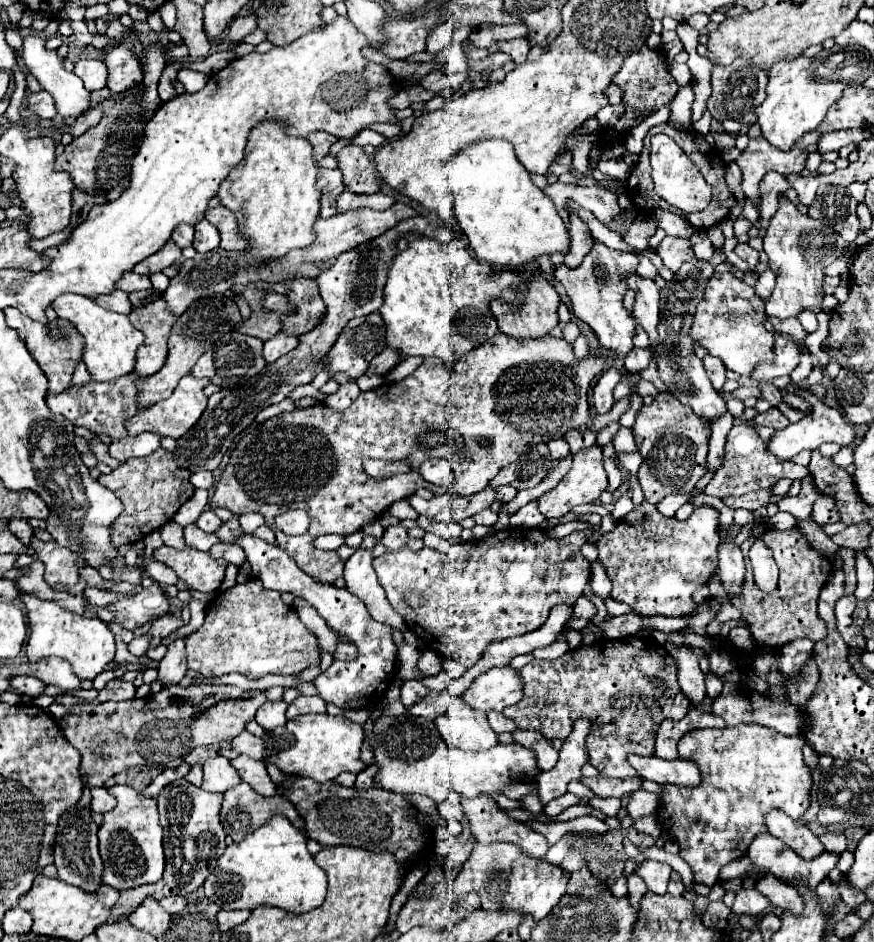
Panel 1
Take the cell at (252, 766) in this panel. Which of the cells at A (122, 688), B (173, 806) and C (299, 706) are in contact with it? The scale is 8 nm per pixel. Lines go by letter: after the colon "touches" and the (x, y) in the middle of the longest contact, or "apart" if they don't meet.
A: apart
B: apart
C: apart

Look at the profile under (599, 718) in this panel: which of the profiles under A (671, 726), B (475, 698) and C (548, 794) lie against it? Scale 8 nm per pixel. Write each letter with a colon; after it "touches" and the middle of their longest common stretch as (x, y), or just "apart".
A: touches (658, 727)
B: touches (522, 693)
C: touches (588, 735)

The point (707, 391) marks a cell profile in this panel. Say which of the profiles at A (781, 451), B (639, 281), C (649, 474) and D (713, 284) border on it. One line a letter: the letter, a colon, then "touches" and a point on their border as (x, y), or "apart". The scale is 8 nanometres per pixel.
A: apart
B: touches (658, 320)
C: touches (688, 406)
D: touches (696, 307)

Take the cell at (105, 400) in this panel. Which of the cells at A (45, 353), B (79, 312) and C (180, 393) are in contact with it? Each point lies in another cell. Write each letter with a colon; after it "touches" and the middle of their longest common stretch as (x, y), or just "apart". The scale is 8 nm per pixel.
A: touches (60, 391)
B: touches (113, 378)
C: touches (128, 419)

